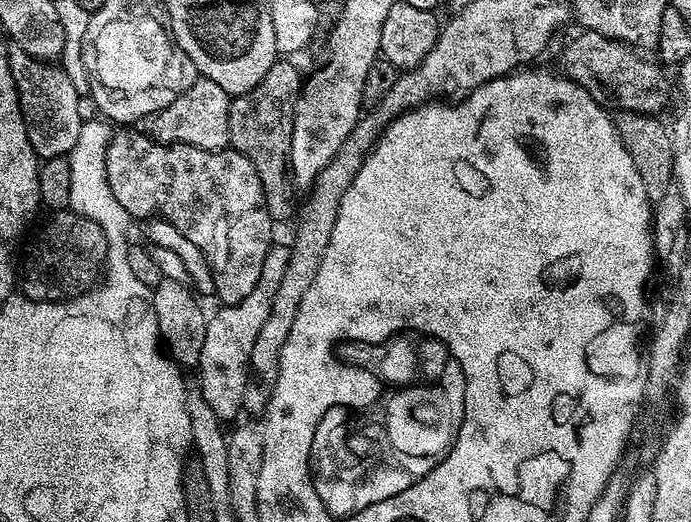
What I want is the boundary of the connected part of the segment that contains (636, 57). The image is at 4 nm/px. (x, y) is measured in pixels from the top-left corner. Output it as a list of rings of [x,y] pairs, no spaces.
[[[580,30],[577,33],[560,56],[559,67],[563,75],[585,88],[599,104],[625,112],[638,112],[642,116],[660,114],[668,104],[668,80],[664,77],[665,69],[655,59],[647,60],[644,57],[647,55],[629,44],[611,40],[597,32]]]

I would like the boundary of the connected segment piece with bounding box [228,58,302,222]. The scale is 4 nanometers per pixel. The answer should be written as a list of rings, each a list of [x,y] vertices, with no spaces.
[[[277,59],[274,66],[250,90],[241,96],[231,97],[228,105],[228,143],[235,151],[241,152],[258,170],[262,182],[264,201],[273,221],[288,220],[297,215],[296,195],[298,189],[290,171],[290,138],[294,130],[294,110],[300,97],[302,75],[291,64],[291,59]]]

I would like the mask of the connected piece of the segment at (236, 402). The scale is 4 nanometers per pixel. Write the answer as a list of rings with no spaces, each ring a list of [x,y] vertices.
[[[273,243],[272,249],[266,254],[266,262],[262,262],[262,275],[258,278],[258,286],[254,286],[254,290],[250,290],[250,294],[246,294],[242,302],[217,307],[217,312],[208,316],[206,342],[202,342],[202,358],[198,365],[200,371],[198,391],[221,422],[232,419],[235,421],[237,419],[235,416],[244,408],[254,341],[258,339],[258,334],[262,334],[262,325],[266,322],[266,318],[270,318],[274,294],[278,294],[278,285],[286,274],[291,253],[291,247],[287,243]]]

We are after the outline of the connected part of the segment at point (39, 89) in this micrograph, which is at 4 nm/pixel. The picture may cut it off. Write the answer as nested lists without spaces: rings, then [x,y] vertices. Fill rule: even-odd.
[[[15,46],[8,49],[8,61],[16,83],[16,93],[20,95],[20,113],[30,138],[30,146],[41,161],[67,156],[74,142],[78,142],[82,123],[80,96],[76,93],[75,82],[66,73],[59,72],[56,66],[35,60]]]

